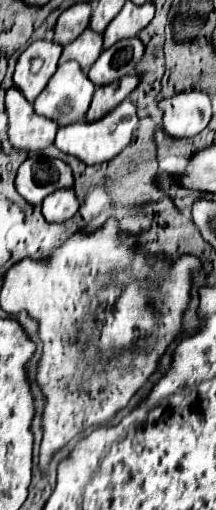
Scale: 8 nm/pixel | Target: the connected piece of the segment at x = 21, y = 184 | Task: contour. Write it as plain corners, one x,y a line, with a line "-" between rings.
30,157
20,165
16,177
16,189
28,203
42,203
44,197
58,189
72,187
70,167
52,157

